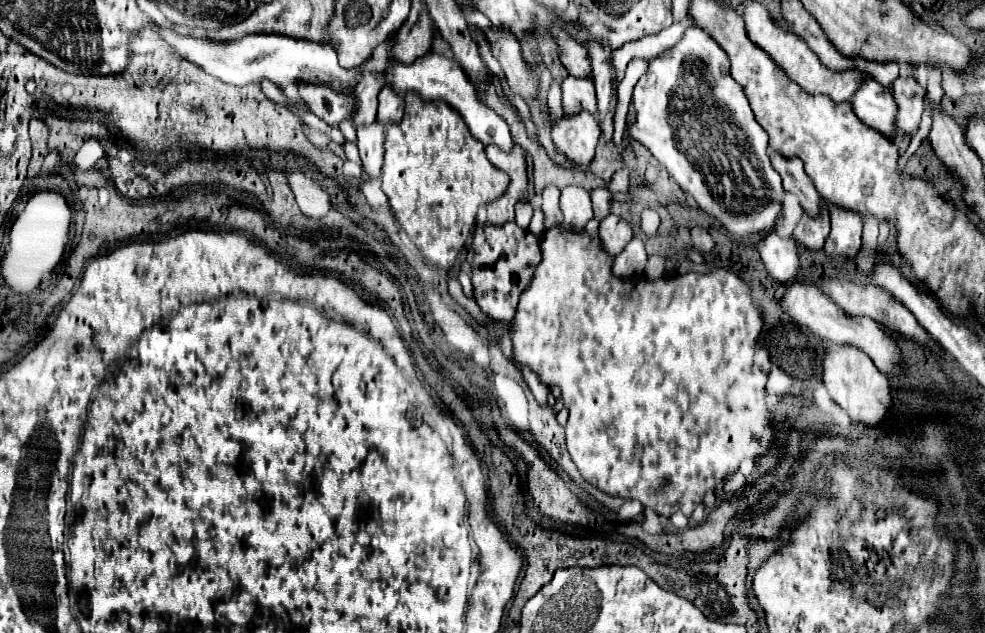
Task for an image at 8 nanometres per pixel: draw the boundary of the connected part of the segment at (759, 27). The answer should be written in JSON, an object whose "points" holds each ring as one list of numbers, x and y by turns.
{"points":[[744,2,744,22,746,22,746,30,752,42,756,42,762,50,766,50,774,62,778,66,782,66,786,70,786,74,798,82,804,90,808,90,810,94,826,94,830,96,834,102,844,102,848,98,852,98,852,94,856,92,856,86,860,86,860,78,868,78,866,74,856,74,856,70,828,70,828,66,820,66,820,58,816,58,816,54,806,46,806,42,802,38,798,38,796,34,792,34,790,30,784,30,780,26,774,24,770,12,758,4,758,2]]}

